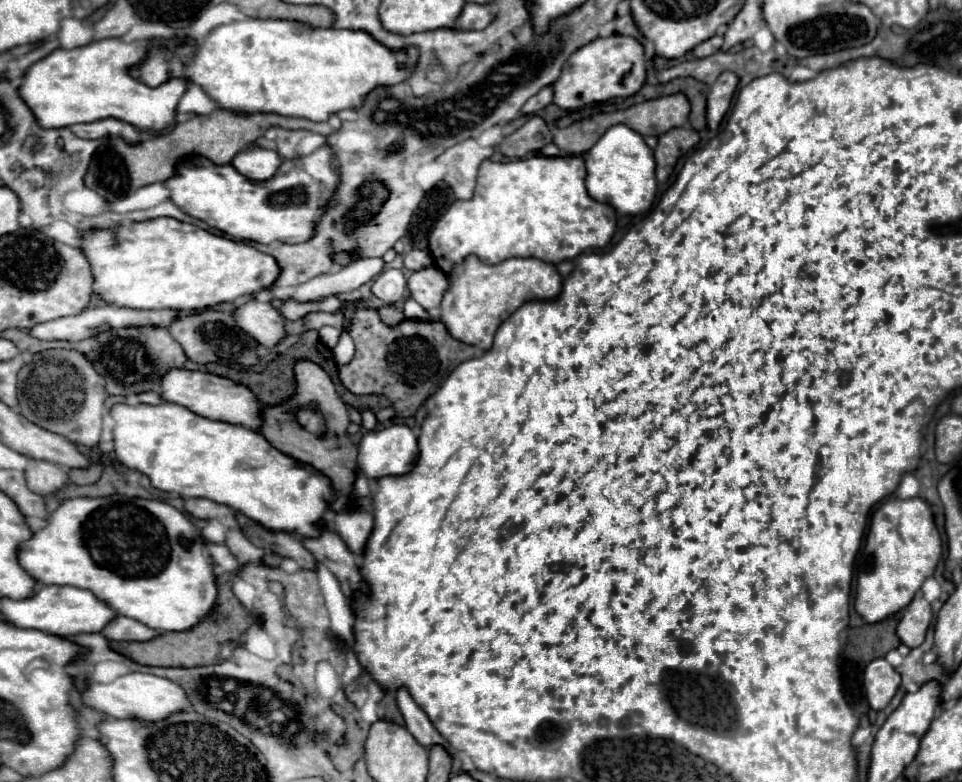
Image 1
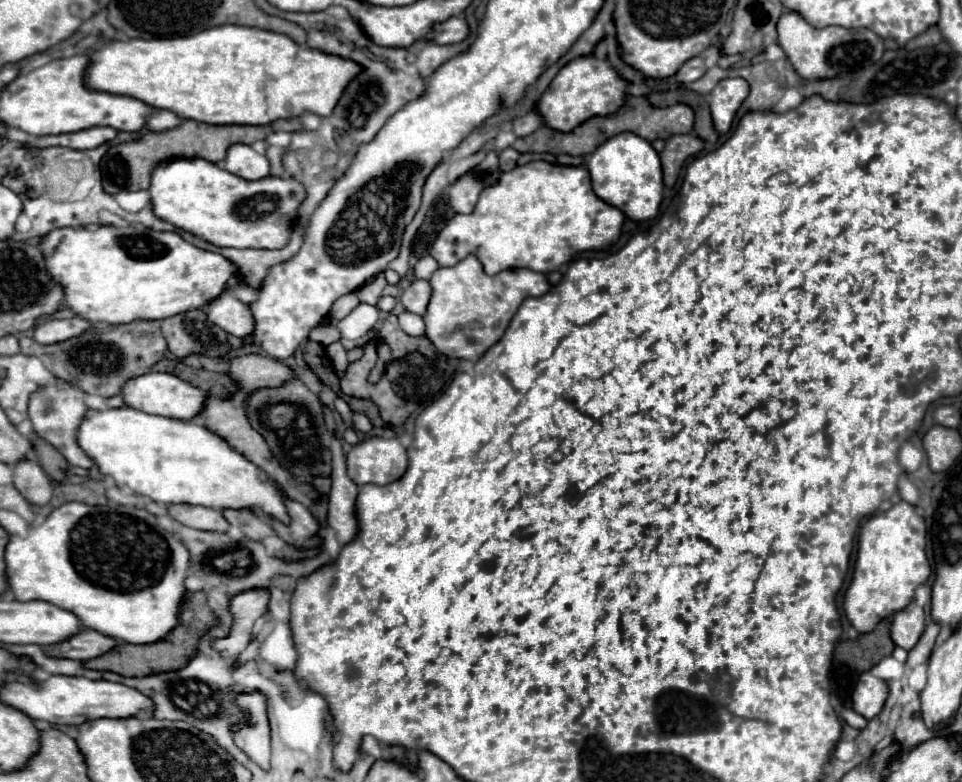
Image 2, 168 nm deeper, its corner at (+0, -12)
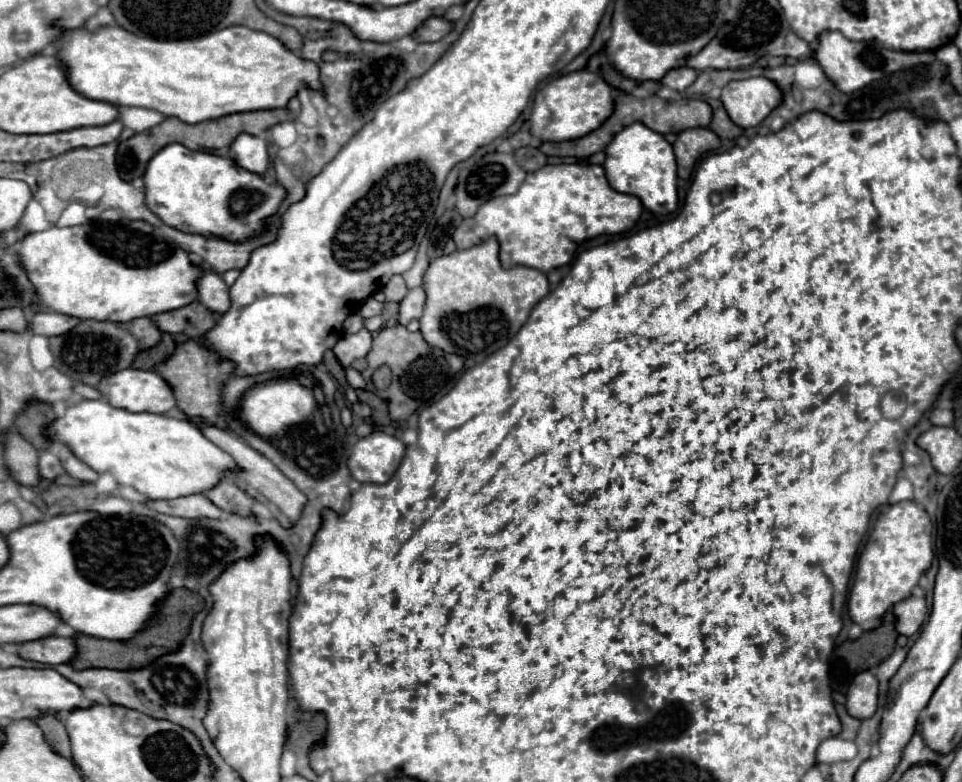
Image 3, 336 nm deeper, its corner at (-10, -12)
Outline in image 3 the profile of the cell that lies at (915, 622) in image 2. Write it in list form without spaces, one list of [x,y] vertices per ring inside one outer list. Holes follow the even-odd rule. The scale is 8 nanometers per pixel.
[[[909,596],[893,606],[893,614],[897,618],[897,632],[905,636],[913,636],[927,618],[925,598]]]

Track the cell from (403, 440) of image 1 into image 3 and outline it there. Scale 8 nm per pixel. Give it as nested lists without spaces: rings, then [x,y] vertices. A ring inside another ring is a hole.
[[[373,432],[361,438],[347,460],[347,468],[357,482],[387,482],[399,466],[405,452],[405,444],[385,432]]]

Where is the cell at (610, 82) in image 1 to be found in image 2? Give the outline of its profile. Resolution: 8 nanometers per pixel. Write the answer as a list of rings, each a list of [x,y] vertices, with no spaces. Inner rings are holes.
[[[593,54],[579,56],[565,64],[553,78],[547,92],[537,104],[537,112],[545,118],[545,124],[549,128],[569,132],[591,116],[607,116],[617,112],[627,100],[627,88],[629,82],[609,64],[609,60],[595,58]]]

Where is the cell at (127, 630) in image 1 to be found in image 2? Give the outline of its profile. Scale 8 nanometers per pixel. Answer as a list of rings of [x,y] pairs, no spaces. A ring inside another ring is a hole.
[[[81,630],[77,636],[71,636],[69,640],[57,644],[53,650],[47,654],[51,656],[61,656],[61,658],[73,658],[73,660],[91,660],[97,656],[103,656],[105,652],[113,650],[119,644],[117,638],[105,636],[101,632],[93,630]]]

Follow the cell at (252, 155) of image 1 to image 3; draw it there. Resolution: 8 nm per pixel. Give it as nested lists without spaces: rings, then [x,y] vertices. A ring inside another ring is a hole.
[[[239,134],[231,148],[229,148],[229,158],[235,160],[241,168],[247,168],[249,172],[263,174],[269,166],[269,154],[267,154],[267,142],[259,136],[251,134]]]

